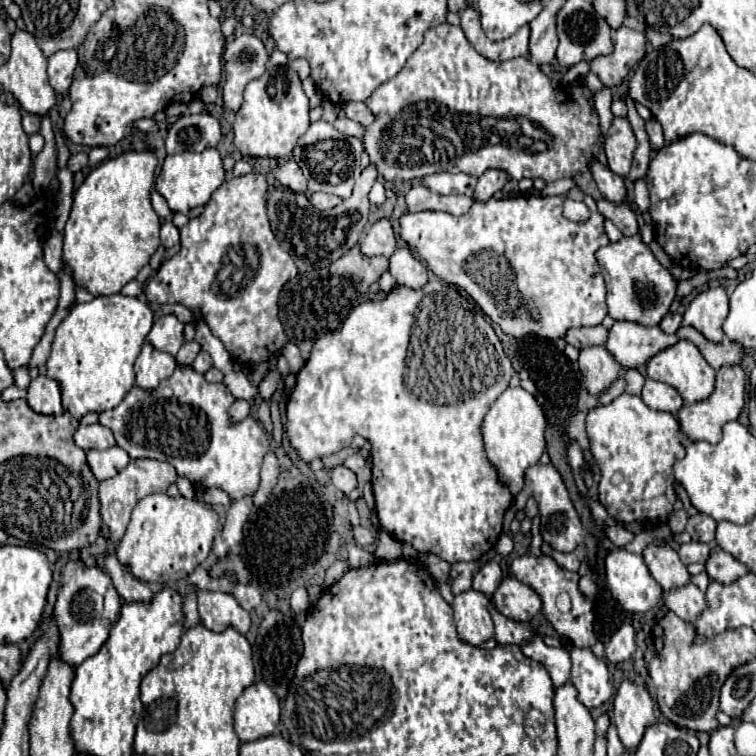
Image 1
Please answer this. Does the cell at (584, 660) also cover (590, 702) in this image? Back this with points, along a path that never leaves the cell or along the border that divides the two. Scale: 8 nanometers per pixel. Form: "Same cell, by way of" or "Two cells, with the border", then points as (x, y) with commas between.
Same cell, by way of (596, 675), (583, 685)

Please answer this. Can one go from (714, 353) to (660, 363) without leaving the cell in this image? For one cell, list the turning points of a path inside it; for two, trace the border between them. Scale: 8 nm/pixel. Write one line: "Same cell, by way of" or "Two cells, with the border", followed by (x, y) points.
Two cells, with the border (680, 339), (688, 340), (695, 344), (703, 358), (716, 371)

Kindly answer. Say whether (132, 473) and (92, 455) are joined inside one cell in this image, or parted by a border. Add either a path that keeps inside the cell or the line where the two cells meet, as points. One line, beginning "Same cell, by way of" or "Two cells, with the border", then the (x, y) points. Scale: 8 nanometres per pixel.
Two cells, with the border (100, 483), (103, 480), (114, 478), (121, 470), (123, 470), (123, 468), (125, 468), (125, 466), (127, 466), (127, 464), (130, 462), (130, 459)

